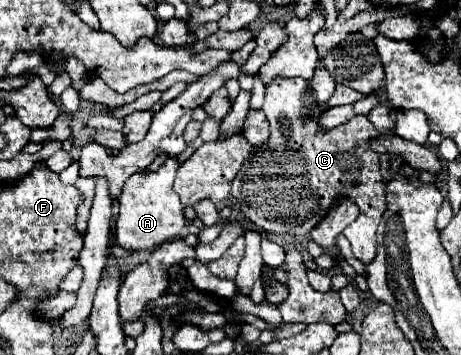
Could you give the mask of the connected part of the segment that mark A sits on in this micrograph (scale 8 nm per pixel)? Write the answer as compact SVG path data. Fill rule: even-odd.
M186 149L182 155L166 159L164 165L160 165L160 169L156 171L142 169L140 173L134 173L132 177L128 177L128 181L124 183L122 195L118 199L120 215L116 223L116 237L122 249L130 249L130 251L152 249L154 251L160 245L174 241L178 239L178 235L182 235L186 219L182 215L182 205L180 205L180 199L176 197L176 191L172 189L172 183L174 183L180 163L186 161L192 151L194 149Z

